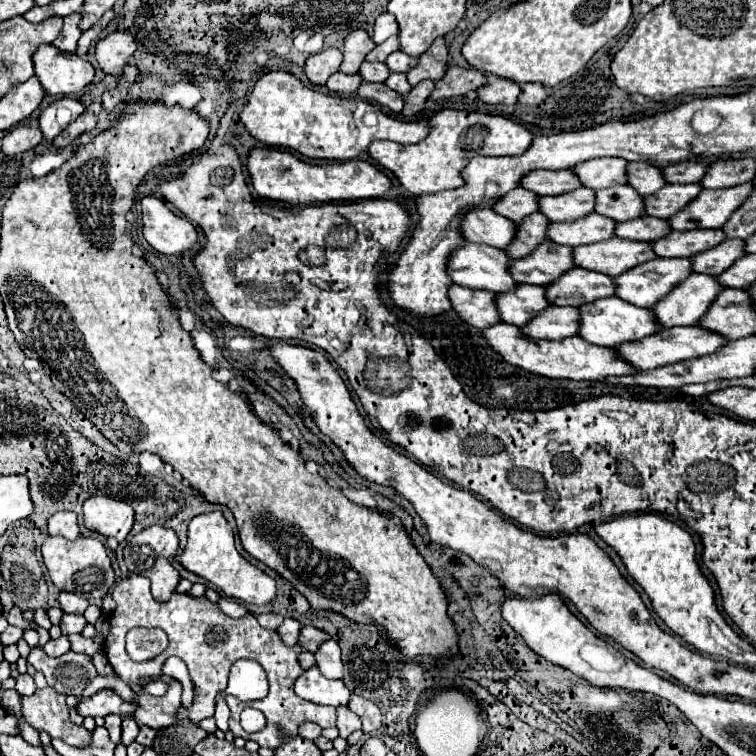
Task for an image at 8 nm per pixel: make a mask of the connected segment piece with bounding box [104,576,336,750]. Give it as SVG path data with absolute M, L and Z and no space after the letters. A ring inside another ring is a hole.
M130 576L130 578L120 580L112 592L112 598L116 600L116 610L110 616L110 634L104 640L104 652L108 656L110 666L122 678L122 682L126 682L132 688L140 688L142 680L146 678L158 680L162 676L162 666L168 656L178 656L186 662L190 678L196 686L197 695L190 708L180 707L178 709L176 716L179 721L187 719L197 723L202 718L212 716L214 698L220 690L226 688L230 666L240 658L250 658L250 660L256 660L264 668L268 682L270 682L270 692L266 698L254 700L254 702L242 702L236 696L226 696L228 708L230 708L230 732L234 736L240 736L244 740L254 740L260 746L274 750L282 746L288 738L296 738L298 726L306 720L312 720L320 724L322 728L330 728L336 724L336 708L320 706L320 704L314 704L314 702L308 702L296 696L294 682L302 674L302 668L298 666L298 660L296 660L298 656L296 648L286 646L280 640L276 630L262 628L254 616L230 620L226 614L222 614L218 604L212 604L206 596L194 598L194 596L180 594L180 592L174 592L168 602L156 602L152 598L148 578L144 576ZM136 626L158 626L168 634L168 640L170 640L168 648L160 656L152 658L152 662L132 662L124 648L124 636L128 630ZM246 706L258 708L266 716L266 726L256 734L248 734L240 726L240 712Z

